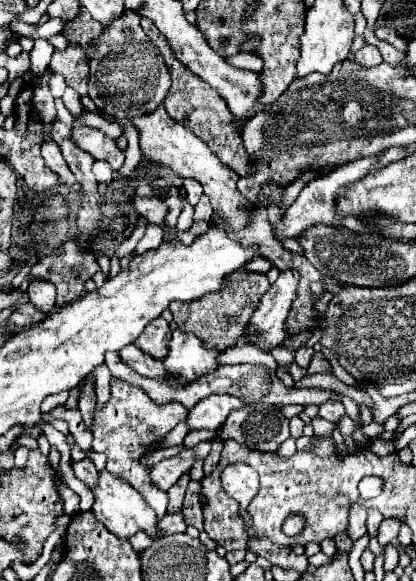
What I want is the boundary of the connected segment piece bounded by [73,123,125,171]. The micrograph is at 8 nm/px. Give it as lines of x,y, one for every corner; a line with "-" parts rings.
75,123
73,125
73,141
81,149
91,153
95,159
107,161
113,171
119,171
119,167
125,161
125,153
117,147
117,143
113,139
109,139
105,133
97,131
97,129
81,127
81,125

